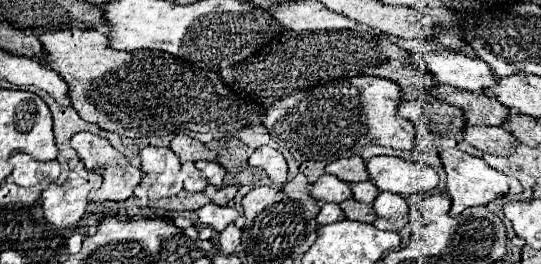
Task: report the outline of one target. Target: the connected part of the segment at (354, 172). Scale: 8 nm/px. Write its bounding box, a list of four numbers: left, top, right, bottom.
[327,156,369,184]

